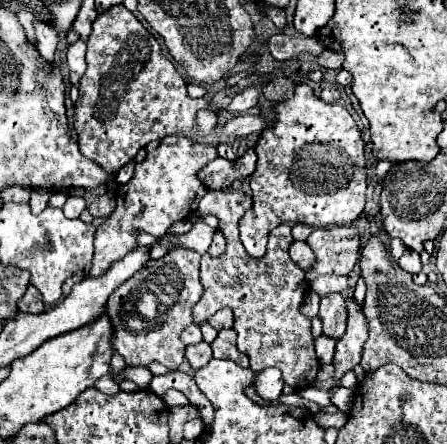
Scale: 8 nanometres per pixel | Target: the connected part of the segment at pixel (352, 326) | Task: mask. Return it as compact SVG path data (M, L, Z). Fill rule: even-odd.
M347 301L347 311L349 311L349 319L347 319L347 331L345 335L337 341L335 347L335 357L333 357L333 367L335 367L335 385L339 385L339 379L343 377L343 373L355 369L361 363L361 349L367 341L367 323L365 323L365 315L361 311L359 305L351 301Z

